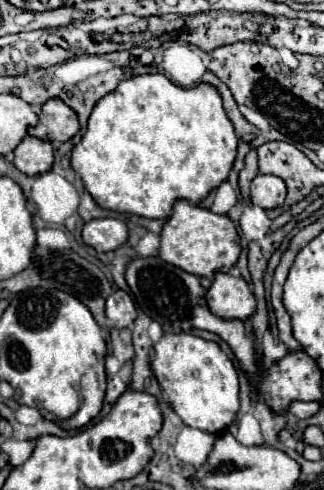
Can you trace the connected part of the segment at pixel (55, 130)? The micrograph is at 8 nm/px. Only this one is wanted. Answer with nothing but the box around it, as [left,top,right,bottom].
[28,99,78,141]

